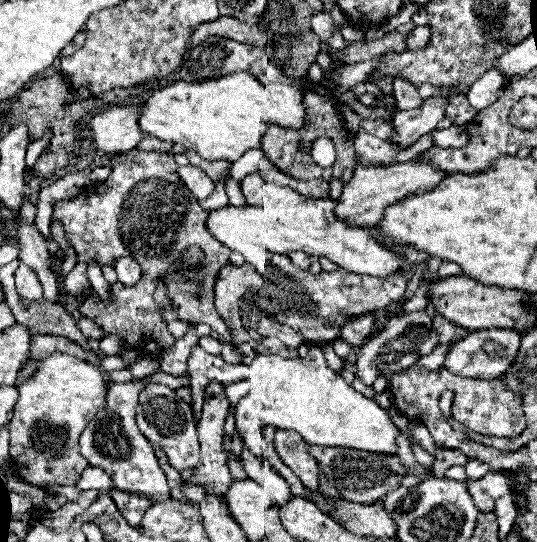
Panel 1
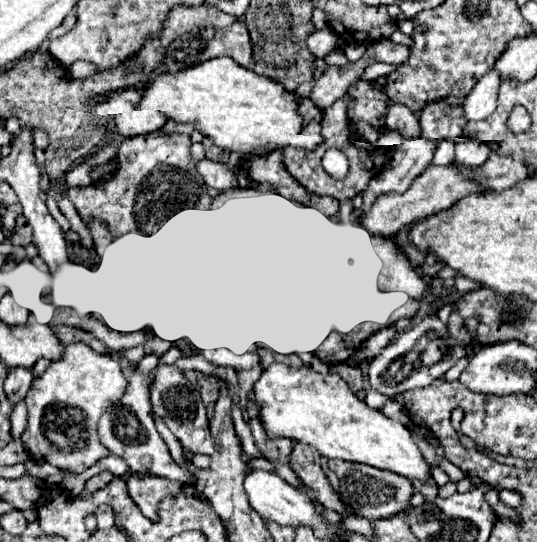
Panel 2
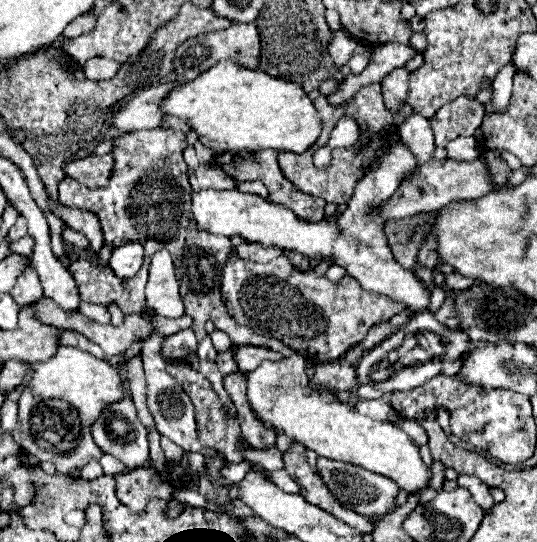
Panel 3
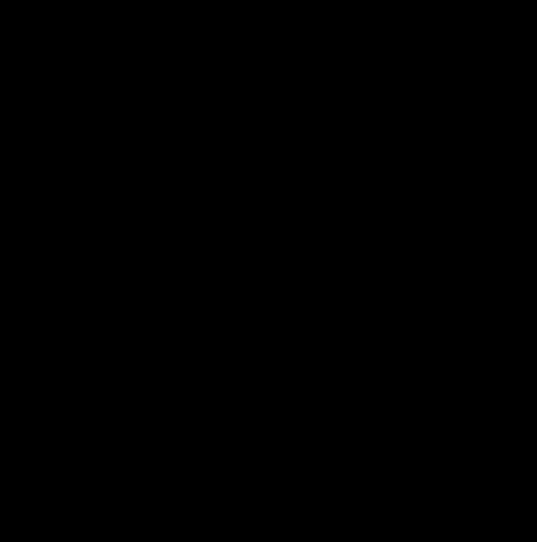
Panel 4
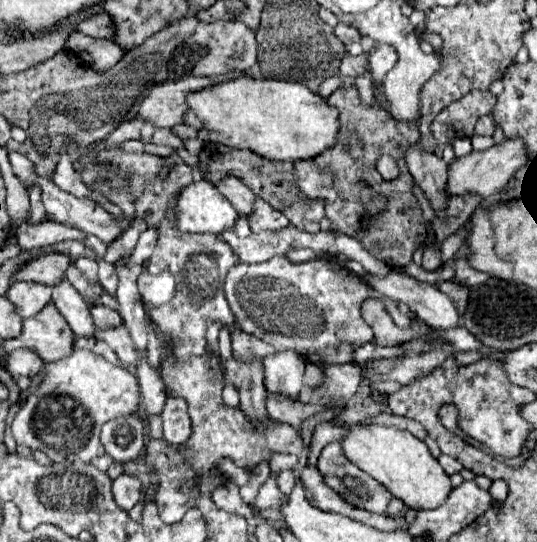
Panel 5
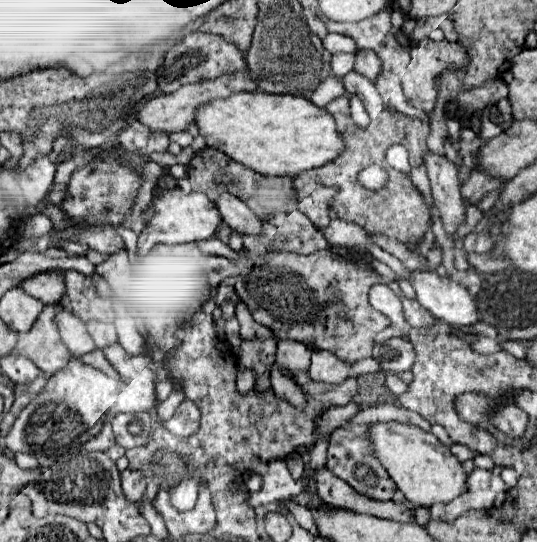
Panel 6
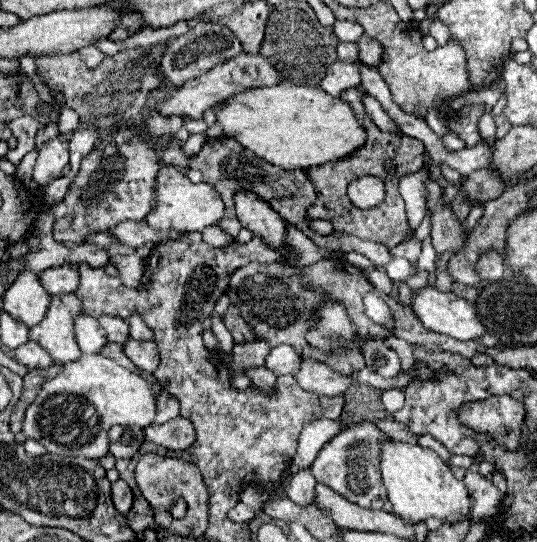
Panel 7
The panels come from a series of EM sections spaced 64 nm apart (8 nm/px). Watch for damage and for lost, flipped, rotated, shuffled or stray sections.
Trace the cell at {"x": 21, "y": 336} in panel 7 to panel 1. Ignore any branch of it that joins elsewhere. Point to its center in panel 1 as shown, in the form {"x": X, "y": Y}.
{"x": 0, "y": 318}

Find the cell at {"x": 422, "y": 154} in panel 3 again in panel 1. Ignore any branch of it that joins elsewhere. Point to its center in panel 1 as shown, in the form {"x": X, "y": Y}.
{"x": 406, "y": 94}

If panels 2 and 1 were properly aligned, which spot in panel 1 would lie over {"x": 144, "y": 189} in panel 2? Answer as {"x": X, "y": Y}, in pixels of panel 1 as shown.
{"x": 133, "y": 202}

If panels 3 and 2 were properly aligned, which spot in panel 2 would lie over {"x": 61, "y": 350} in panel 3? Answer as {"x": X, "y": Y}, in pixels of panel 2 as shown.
{"x": 73, "y": 351}

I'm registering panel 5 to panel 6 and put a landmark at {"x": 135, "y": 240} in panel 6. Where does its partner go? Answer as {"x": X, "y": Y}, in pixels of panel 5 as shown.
{"x": 144, "y": 230}

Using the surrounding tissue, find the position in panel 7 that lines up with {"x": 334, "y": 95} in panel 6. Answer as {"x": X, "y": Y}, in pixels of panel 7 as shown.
{"x": 343, "y": 85}

